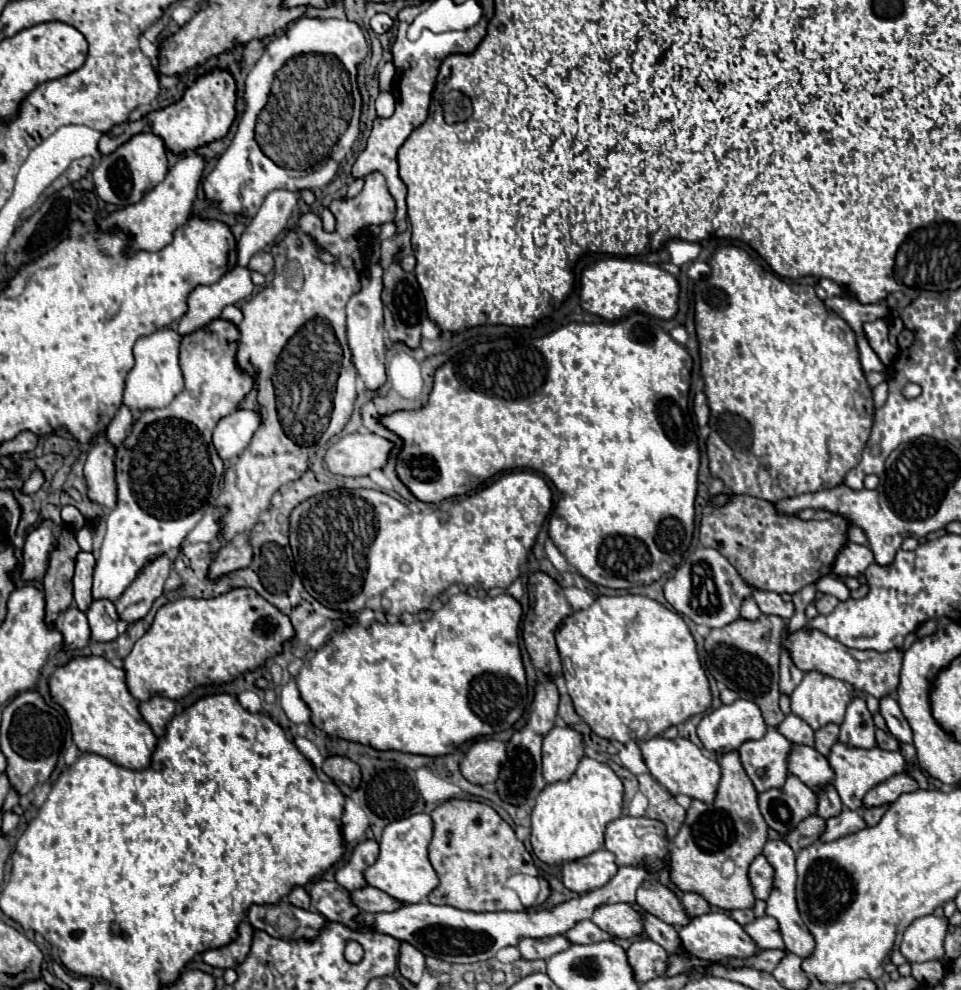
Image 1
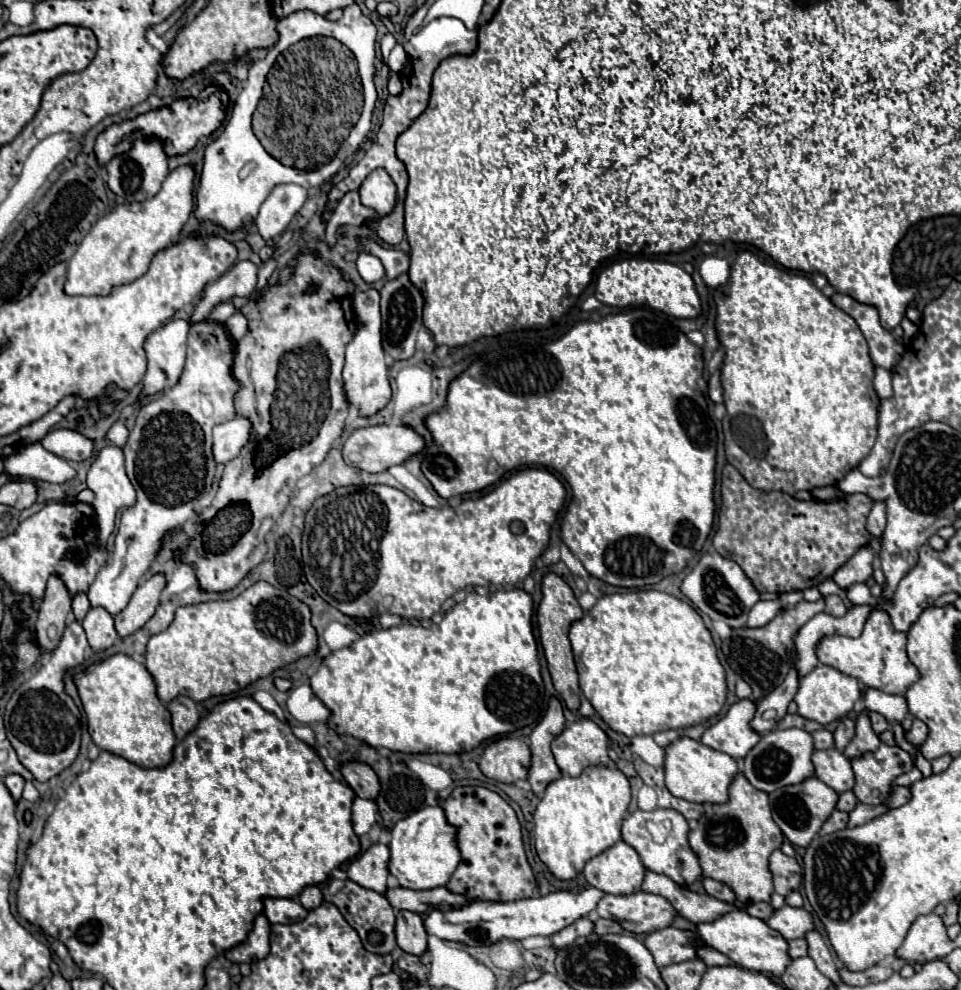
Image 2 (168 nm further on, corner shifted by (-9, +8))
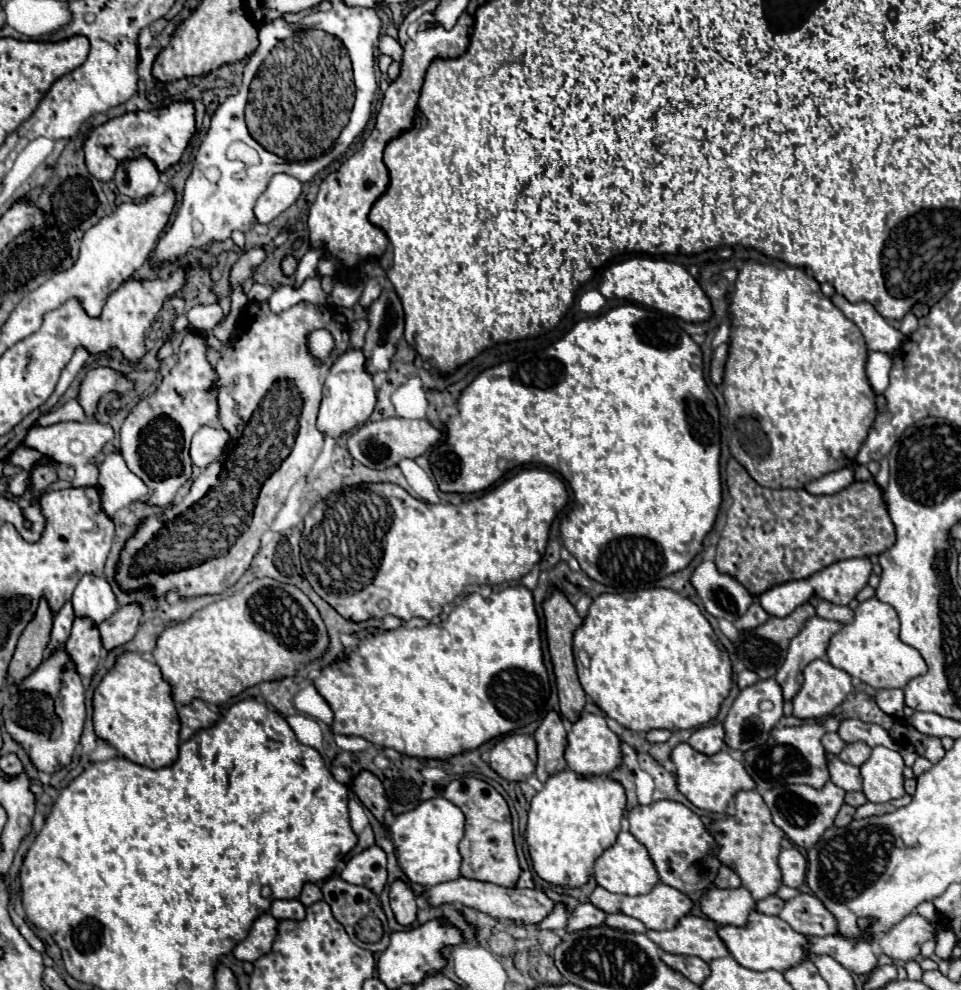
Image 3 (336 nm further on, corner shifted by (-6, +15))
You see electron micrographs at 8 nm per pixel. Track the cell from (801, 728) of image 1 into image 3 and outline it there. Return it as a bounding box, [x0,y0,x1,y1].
[822,732,844,754]

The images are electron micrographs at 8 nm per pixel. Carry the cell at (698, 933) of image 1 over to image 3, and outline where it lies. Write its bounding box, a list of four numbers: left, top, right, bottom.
[716,910,808,972]

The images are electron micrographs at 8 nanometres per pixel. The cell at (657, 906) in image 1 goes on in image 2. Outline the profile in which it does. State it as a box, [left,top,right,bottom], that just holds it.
[641,871,737,925]

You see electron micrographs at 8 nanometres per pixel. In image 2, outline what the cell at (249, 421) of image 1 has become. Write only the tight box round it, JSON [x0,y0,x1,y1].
[213,417,251,463]

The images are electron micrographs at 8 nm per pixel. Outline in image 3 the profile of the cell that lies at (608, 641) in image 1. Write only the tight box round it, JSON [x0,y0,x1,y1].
[574,588,732,732]

